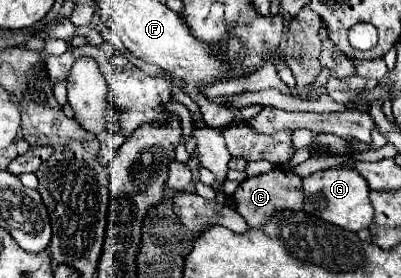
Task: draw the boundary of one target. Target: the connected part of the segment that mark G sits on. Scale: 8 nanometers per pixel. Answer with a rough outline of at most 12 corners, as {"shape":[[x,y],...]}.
{"shape":[[355,169],[303,179],[303,211],[347,231],[373,221]]}

